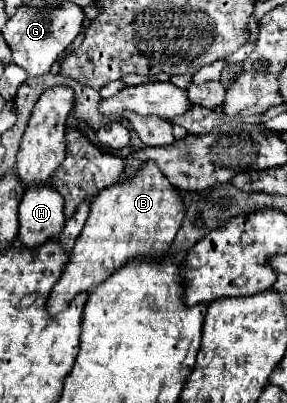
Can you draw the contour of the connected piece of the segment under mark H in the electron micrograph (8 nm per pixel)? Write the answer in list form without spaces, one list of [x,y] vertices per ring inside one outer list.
[[[35,186],[35,190],[25,190],[25,196],[19,204],[19,238],[23,246],[35,248],[49,238],[55,238],[65,224],[63,214],[63,196],[53,186]]]

